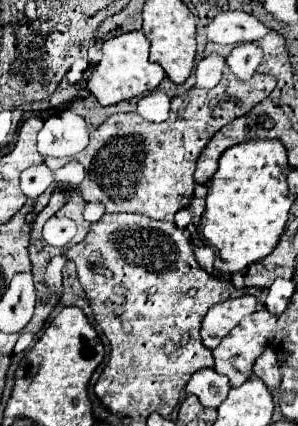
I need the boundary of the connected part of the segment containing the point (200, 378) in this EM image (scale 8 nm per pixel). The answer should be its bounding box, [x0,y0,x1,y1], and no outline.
[185,368,231,408]

